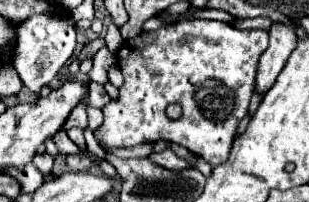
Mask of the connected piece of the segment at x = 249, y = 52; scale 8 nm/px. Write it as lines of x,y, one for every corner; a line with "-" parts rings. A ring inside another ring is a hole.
194,18
194,20
180,20
180,22
174,22
174,24
168,24
168,26
162,26
158,28
154,34
140,34
136,38
130,38
130,40
124,40
122,48
118,50
118,68
122,70
124,74
124,84
120,88
120,94
118,98
110,100
102,112
104,112
104,122
100,128
94,130
94,136
96,140
108,150
108,148
130,148
130,146
136,146
140,144
142,140
146,142
156,142
156,140
168,140
168,142
176,142
180,146
186,146
190,152
194,152
196,156
202,156
212,168
220,166
226,162
228,158
228,152
232,148
232,142
234,142
234,136
236,136
236,130
238,130
238,122
246,116
246,110
250,106
250,94
254,92
256,88
256,72
258,72
258,60
262,56
262,52
268,48
268,32
266,30
238,30
234,28
232,24
226,24
226,22
218,22
218,20
202,20
202,18
-
170,104
178,104
182,108
182,116
176,118
176,120
170,120
166,116
166,108

